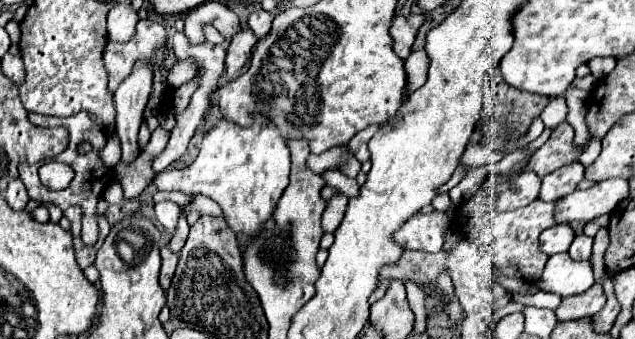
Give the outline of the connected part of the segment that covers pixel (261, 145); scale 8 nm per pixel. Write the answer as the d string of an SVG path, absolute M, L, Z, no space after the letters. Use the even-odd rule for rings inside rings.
M257 117L249 129L243 129L221 119L221 123L205 135L197 159L187 169L161 171L153 183L159 191L207 195L225 213L223 219L229 229L251 241L263 233L263 223L273 217L277 201L289 185L289 167L289 147L271 121Z

